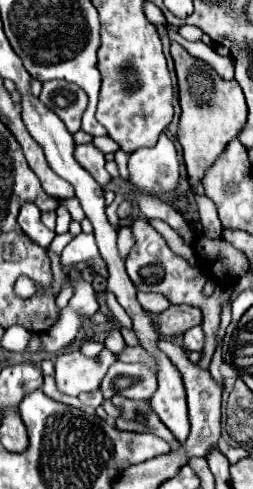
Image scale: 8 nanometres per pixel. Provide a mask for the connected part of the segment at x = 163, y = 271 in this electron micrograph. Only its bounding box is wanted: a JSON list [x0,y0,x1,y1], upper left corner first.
[126,219,234,369]

